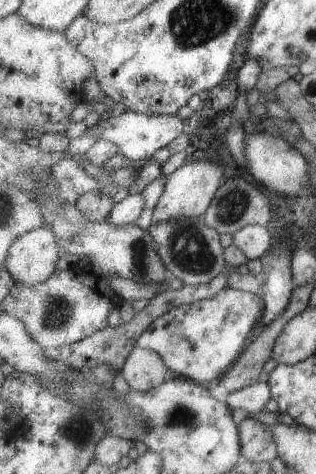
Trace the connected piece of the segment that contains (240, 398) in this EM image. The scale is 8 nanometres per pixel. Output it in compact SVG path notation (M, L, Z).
M256 382L240 391L231 392L227 397L227 404L236 414L252 417L254 413L262 411L270 399L273 399L273 395L269 382Z

